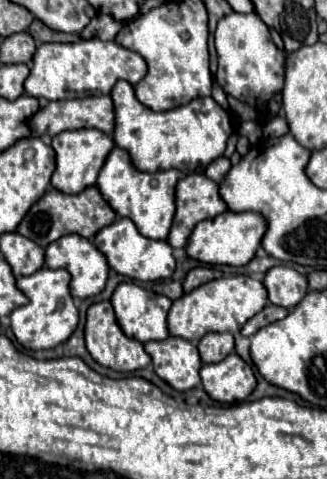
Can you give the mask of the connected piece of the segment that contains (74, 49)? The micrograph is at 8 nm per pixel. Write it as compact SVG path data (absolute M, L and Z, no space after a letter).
M89 39L79 43L43 43L35 51L33 67L25 81L25 91L27 95L45 101L109 95L117 81L125 79L131 85L137 85L145 75L147 75L145 59L139 53L117 45L115 41Z

